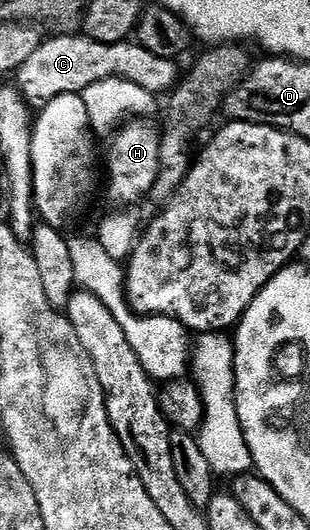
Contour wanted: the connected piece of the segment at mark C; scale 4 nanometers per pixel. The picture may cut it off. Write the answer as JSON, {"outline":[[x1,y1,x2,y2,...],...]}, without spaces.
{"outline":[[82,33,54,35,47,38,36,49,36,53,28,57,28,61,24,61,22,68,16,72,16,86,34,109,42,108,48,101,52,101,52,97,60,97,64,93,77,95,105,79,135,83,142,91,166,93,179,82,178,65,175,60,156,57,135,41,101,43,87,39]]}

